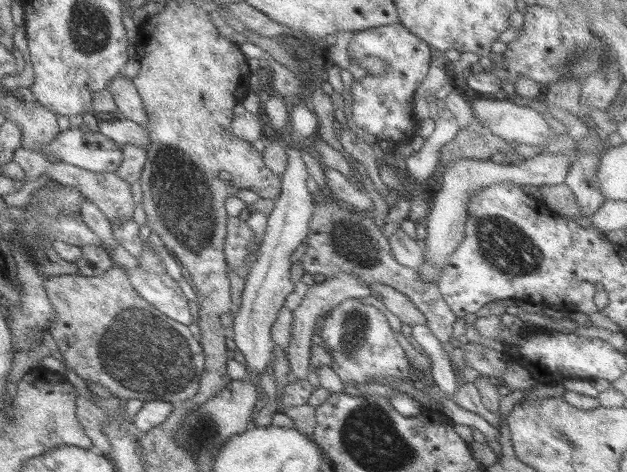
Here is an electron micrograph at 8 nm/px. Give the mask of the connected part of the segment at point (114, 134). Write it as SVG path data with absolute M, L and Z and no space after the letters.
M114 118L112 121L98 122L98 132L111 139L117 146L132 144L147 147L147 133L144 126L130 120Z

